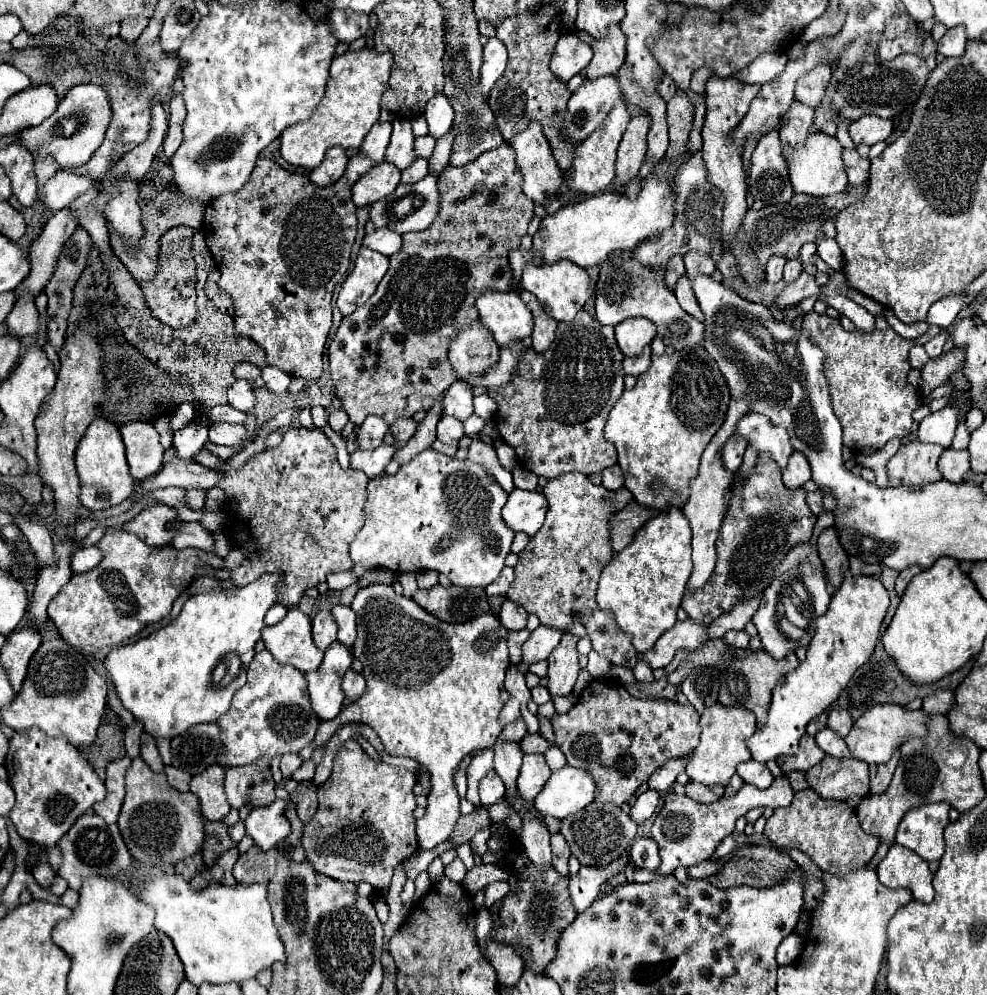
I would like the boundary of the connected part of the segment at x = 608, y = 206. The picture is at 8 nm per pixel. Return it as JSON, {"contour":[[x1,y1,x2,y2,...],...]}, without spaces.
{"contour":[[647,177,637,199,629,199,619,193,599,193,585,197,575,205,567,205,553,215,541,219,539,231,533,235,533,253,541,257,543,263,555,263,559,259,569,259,579,267,601,265,611,251,631,251,639,241,649,235,669,229,673,225,673,199,667,181,657,177]]}

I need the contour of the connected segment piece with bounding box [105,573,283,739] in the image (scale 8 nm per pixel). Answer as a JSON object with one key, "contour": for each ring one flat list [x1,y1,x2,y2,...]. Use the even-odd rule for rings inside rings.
{"contour":[[263,573,257,581,245,587,191,595,181,613,169,625,153,631,147,637,135,639,133,643,111,649,105,659,105,669,115,685,123,707,145,725,147,733,151,733,153,737,173,739,195,723,211,723,227,713,233,693,245,685,247,665,255,655,253,647,261,639,265,613,277,601,275,589,281,579,283,577,279,573]]}

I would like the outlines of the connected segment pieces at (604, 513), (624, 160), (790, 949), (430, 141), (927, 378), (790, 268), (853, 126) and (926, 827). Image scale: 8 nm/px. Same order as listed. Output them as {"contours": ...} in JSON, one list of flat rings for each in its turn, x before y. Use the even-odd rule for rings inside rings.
{"contours":[[[563,473,543,487,549,511,543,527,529,539,515,565,515,581,507,597,535,613,541,625,567,631,597,609,595,589,603,567,613,557,609,539,609,519,613,509,607,499,613,491,593,485,583,473]],[[641,111,641,115,631,117,627,131,623,133,623,139,617,149,615,183,625,185,629,179,633,179,639,173,647,151,649,127,651,127,651,117,645,111]],[[791,933,787,939,781,941,781,945,777,949,777,963,789,965,791,961,795,961,799,957,801,951,803,951,803,937,799,937,797,933]],[[433,135,417,137,417,139,415,139,415,155,417,155,417,157,423,157,423,159,429,159,431,153,433,153,435,141,437,141,437,139,435,139]],[[955,347,949,353,941,353,937,359,929,359,927,365,921,369,923,373,923,381,919,385,923,397,927,397,935,387,943,385,943,381,953,375,955,371,959,371,965,365,963,361,963,349]],[[789,259,787,263,785,263,785,271,783,271,783,281,785,283,791,283,791,281,795,281,795,277,801,273,801,261,799,259]],[[863,115,857,121,849,121,849,135,855,145,875,145,877,141,885,141,891,135,891,129,891,119,881,119,877,115]],[[929,803,911,809,897,827,897,845,915,851,925,861,939,861,945,851,943,829,949,823,947,803]]]}

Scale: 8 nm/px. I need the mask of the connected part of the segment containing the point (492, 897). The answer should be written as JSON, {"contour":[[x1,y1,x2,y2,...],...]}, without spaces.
{"contour":[[495,881,489,883,485,889,485,907,493,907,499,899,503,899,509,893,509,883,507,881]]}

